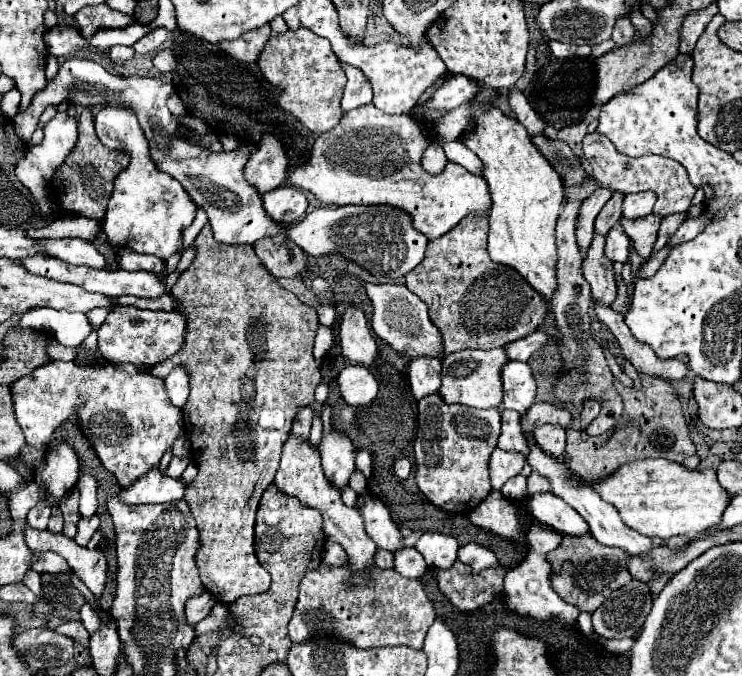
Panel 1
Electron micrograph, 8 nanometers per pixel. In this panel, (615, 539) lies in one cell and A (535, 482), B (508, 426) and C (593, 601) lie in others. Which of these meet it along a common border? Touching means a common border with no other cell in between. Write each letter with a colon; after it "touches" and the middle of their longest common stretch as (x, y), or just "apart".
A: touches (545, 478)
B: touches (528, 445)
C: touches (609, 545)

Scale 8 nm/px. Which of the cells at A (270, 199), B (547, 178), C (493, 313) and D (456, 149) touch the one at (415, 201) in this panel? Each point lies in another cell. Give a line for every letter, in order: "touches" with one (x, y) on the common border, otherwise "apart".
A: touches (298, 187)
B: touches (488, 191)
C: touches (458, 223)
D: touches (464, 168)

